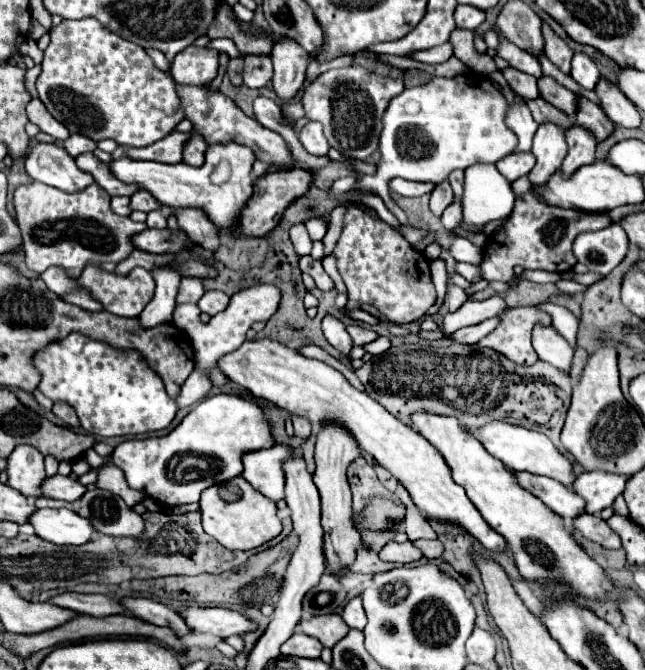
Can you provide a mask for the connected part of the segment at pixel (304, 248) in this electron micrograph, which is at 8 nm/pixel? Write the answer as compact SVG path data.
M298 223L298 225L294 225L290 229L290 239L292 239L294 249L296 249L298 255L310 255L312 251L312 239L310 239L304 223Z

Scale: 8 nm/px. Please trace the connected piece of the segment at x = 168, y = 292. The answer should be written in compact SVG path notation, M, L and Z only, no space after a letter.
M156 265L152 269L152 277L156 281L156 295L140 313L142 327L156 327L172 319L178 287L182 279L182 275L170 265Z

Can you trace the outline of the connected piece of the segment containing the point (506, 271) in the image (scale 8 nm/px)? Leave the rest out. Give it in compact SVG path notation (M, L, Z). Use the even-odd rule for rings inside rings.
M532 193L522 195L514 203L514 211L506 227L488 237L484 249L484 261L480 263L482 277L488 281L512 281L514 265L526 269L544 269L544 271L570 271L576 265L572 253L572 241L578 233L596 231L608 227L612 221L608 213L588 213L576 209L560 209L538 201Z

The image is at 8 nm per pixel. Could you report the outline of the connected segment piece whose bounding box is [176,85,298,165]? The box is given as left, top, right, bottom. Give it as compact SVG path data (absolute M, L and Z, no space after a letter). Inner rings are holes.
M176 85L176 93L180 95L180 107L184 107L184 117L188 121L192 121L194 133L198 133L208 145L226 145L230 141L236 141L240 145L246 145L254 151L254 155L270 165L298 165L292 155L288 145L284 143L284 139L262 127L258 121L254 121L252 117L248 117L230 97L226 97L222 91L212 91L210 85L208 87L180 87Z

